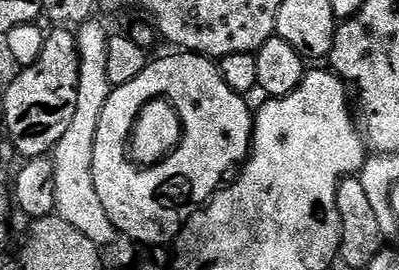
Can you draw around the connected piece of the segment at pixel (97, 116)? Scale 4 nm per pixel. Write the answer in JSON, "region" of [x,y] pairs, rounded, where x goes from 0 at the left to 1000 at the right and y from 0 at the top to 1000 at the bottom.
{"region":[[[246,70],[211,78],[193,107],[198,159],[198,319],[193,322],[193,411],[183,411],[183,444],[163,500],[140,530],[133,556],[138,630],[135,785],[173,841],[183,841],[213,885],[238,907],[266,915],[293,889],[293,867],[273,796],[263,796],[263,767],[253,767],[253,737],[243,737],[243,693],[233,693],[233,515],[243,515],[243,456],[253,444],[253,411],[263,396],[263,367],[273,367],[281,319],[273,278],[263,278],[263,204],[268,200],[268,141],[273,111]]]}

